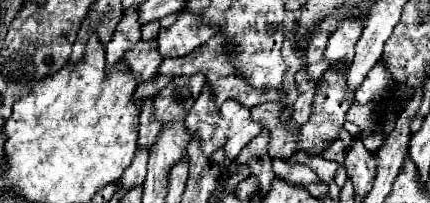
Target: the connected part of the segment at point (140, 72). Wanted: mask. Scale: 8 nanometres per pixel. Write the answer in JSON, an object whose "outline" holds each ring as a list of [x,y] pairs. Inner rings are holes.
{"outline":[[[139,42],[139,44],[131,46],[131,50],[127,50],[127,54],[123,56],[123,62],[135,76],[137,84],[151,80],[159,68],[161,60],[163,58],[155,50],[153,42]]]}

